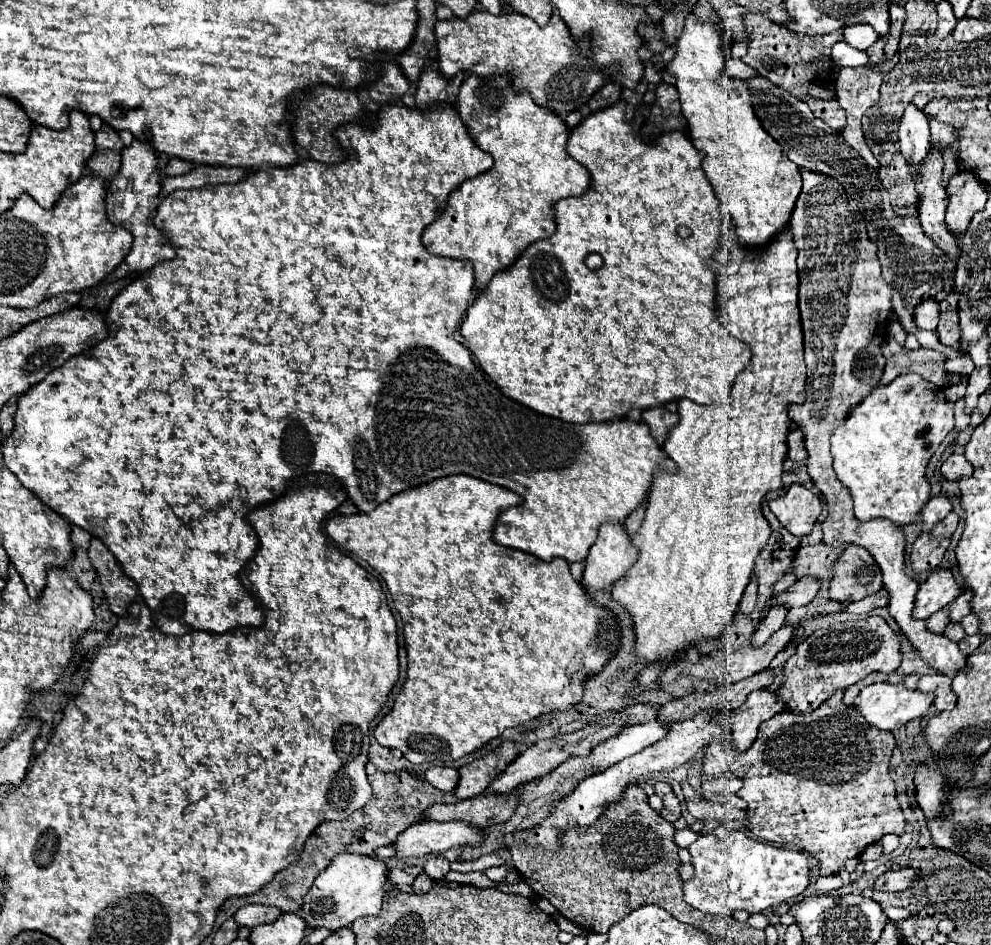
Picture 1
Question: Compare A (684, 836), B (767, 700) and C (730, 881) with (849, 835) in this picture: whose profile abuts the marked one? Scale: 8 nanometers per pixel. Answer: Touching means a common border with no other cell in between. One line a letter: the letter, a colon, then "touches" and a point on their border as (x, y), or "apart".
A: apart
B: touches (756, 734)
C: touches (792, 848)

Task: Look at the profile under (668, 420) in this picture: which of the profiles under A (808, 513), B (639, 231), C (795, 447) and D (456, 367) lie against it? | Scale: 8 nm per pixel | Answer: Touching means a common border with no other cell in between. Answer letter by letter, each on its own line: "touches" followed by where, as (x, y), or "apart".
A: apart
B: touches (653, 406)
C: apart
D: touches (650, 432)

